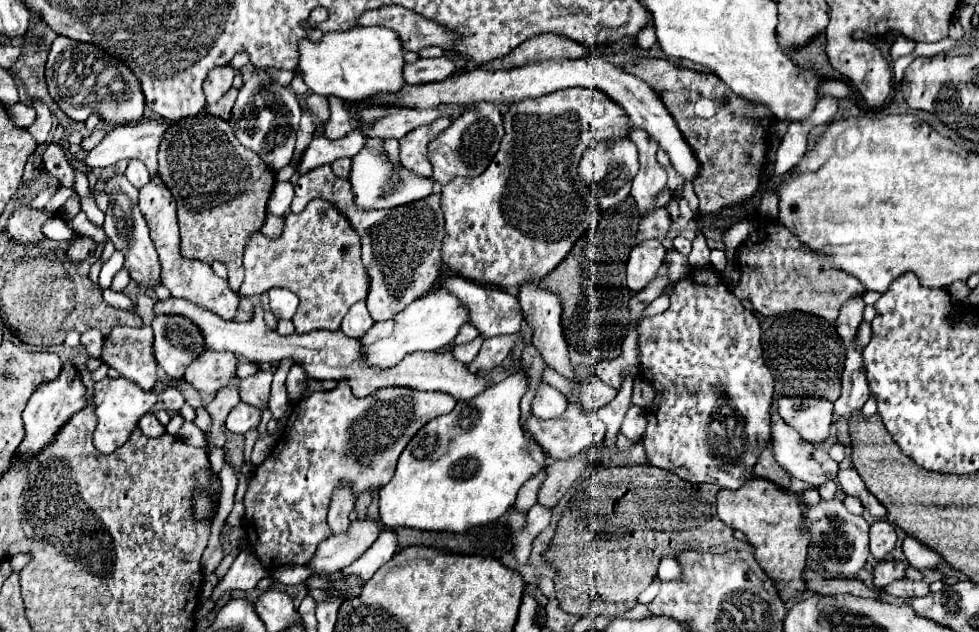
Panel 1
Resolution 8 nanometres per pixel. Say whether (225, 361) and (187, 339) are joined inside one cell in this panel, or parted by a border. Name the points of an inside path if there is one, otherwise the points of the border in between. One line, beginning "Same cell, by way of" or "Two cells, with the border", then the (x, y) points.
Two cells, with the border (182, 378), (185, 373), (185, 368), (198, 355), (200, 355), (200, 353), (204, 349)

